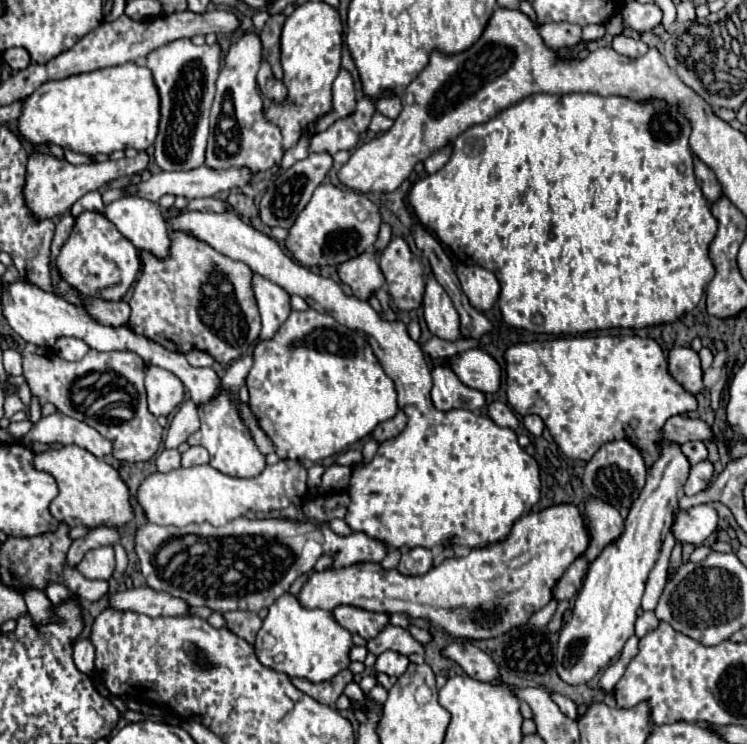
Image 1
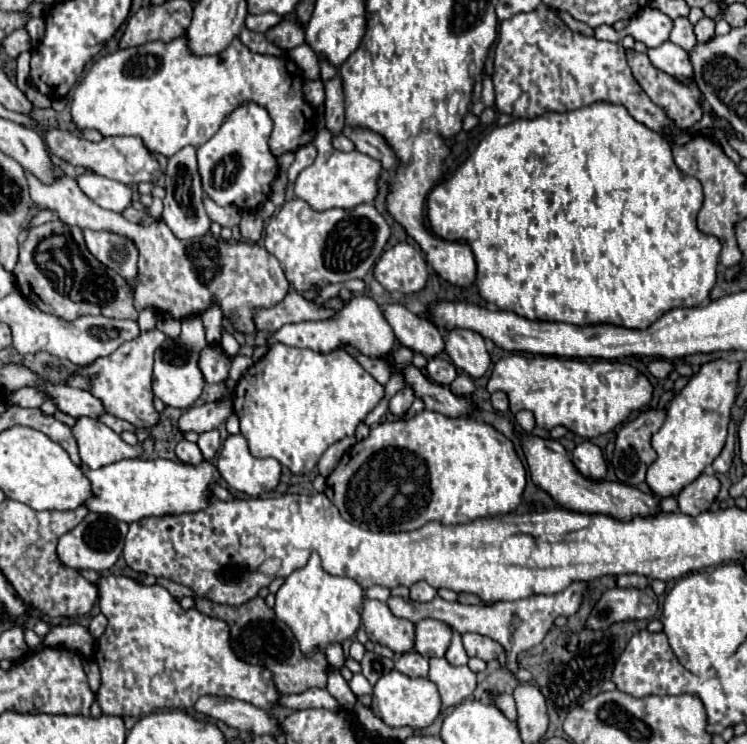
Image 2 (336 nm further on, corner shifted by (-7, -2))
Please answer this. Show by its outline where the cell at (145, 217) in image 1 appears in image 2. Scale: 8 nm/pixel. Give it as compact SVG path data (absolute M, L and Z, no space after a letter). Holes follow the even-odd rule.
M85 172L77 178L77 184L95 204L99 204L105 210L121 214L125 208L131 206L131 188L123 182Z

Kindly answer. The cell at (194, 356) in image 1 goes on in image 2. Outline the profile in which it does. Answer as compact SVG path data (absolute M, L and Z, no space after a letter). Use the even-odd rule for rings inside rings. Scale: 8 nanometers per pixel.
M207 346L199 354L199 368L203 372L205 382L209 382L209 384L221 382L223 378L227 378L229 366L231 366L229 356L217 346Z

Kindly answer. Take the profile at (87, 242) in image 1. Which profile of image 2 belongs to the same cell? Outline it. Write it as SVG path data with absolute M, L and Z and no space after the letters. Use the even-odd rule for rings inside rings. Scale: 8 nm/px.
M83 230L89 252L107 268L115 270L121 278L133 280L137 276L137 248L131 240L113 232Z

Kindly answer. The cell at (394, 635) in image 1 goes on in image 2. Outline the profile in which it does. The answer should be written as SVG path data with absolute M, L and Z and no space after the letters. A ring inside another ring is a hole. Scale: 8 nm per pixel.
M425 618L415 624L415 646L413 650L425 658L445 656L451 642L451 628L439 620Z

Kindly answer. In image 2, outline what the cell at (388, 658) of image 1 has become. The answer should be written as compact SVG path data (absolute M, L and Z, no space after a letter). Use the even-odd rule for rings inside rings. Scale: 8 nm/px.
M405 652L395 660L395 670L409 678L427 676L429 672L429 660L425 660L419 652Z

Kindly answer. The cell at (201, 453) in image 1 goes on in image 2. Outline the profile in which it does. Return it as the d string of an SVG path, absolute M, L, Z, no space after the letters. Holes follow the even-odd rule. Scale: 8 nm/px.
M209 430L209 432L203 432L197 440L197 446L201 448L201 454L205 460L211 460L215 458L215 454L219 452L221 448L221 438L219 438L219 432L217 430Z

